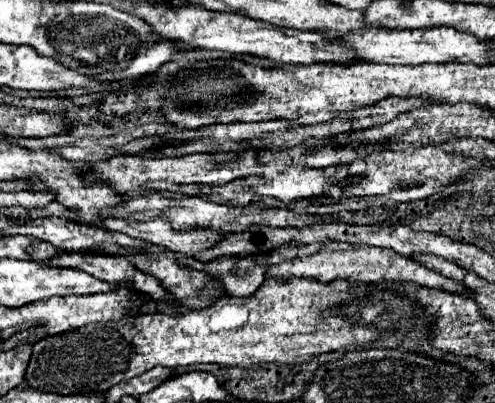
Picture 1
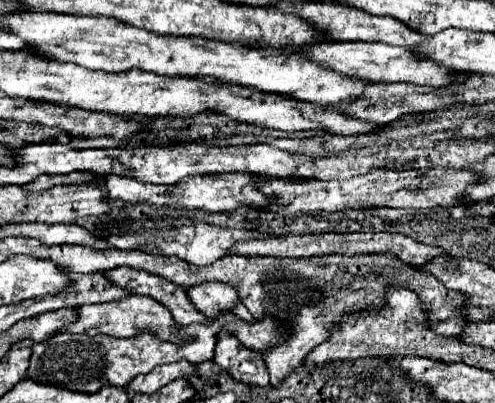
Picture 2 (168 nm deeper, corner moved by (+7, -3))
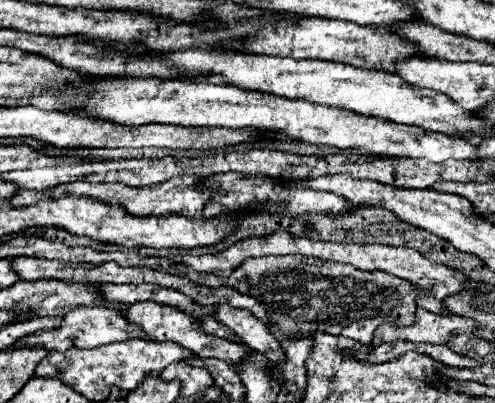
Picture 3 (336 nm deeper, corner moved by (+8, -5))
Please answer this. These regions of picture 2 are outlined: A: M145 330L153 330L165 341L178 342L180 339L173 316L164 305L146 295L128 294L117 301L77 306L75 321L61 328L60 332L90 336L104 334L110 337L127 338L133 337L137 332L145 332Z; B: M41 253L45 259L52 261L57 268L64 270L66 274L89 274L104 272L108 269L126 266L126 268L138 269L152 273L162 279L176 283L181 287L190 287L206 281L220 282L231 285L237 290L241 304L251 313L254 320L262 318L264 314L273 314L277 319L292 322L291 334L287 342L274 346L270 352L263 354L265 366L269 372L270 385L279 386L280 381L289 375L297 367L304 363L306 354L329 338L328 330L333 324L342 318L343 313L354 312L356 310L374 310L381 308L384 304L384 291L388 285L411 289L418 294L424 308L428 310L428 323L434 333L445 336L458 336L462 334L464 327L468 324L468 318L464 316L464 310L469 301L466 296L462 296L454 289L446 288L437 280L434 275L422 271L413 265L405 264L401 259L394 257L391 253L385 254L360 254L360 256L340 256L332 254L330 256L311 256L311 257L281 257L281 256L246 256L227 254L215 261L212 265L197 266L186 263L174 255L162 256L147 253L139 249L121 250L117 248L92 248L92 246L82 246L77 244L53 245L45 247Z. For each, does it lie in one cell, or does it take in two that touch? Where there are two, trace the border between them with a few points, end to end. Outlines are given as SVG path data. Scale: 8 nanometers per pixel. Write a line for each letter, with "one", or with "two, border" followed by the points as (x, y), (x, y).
A: one
B: one

